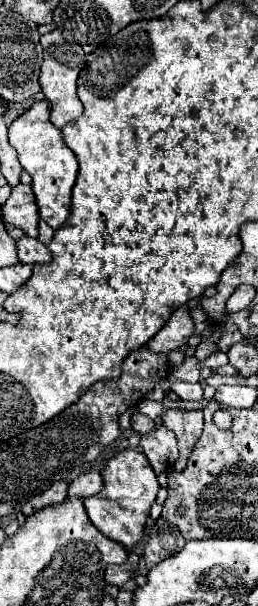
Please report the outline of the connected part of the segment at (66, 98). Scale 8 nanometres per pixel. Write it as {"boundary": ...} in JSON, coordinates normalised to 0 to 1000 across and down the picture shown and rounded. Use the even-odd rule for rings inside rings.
{"boundary":[[[221,48],[167,58],[159,74],[167,74],[167,107],[151,124],[159,150],[198,167],[198,203],[221,210],[244,210],[322,186],[322,173],[306,170],[306,160],[291,157],[291,150],[298,150],[306,120],[337,107],[337,91],[306,78],[291,78],[291,71],[260,71],[260,64],[244,64],[244,58],[229,58]]]}

